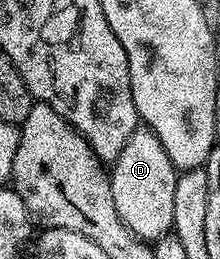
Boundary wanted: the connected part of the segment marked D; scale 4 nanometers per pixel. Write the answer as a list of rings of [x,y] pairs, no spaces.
[[[145,127],[135,129],[113,162],[108,176],[112,203],[116,203],[120,219],[139,241],[153,243],[173,230],[172,199],[176,196],[178,174],[179,170],[168,159],[168,151],[164,151],[164,143],[160,143],[155,133]]]

